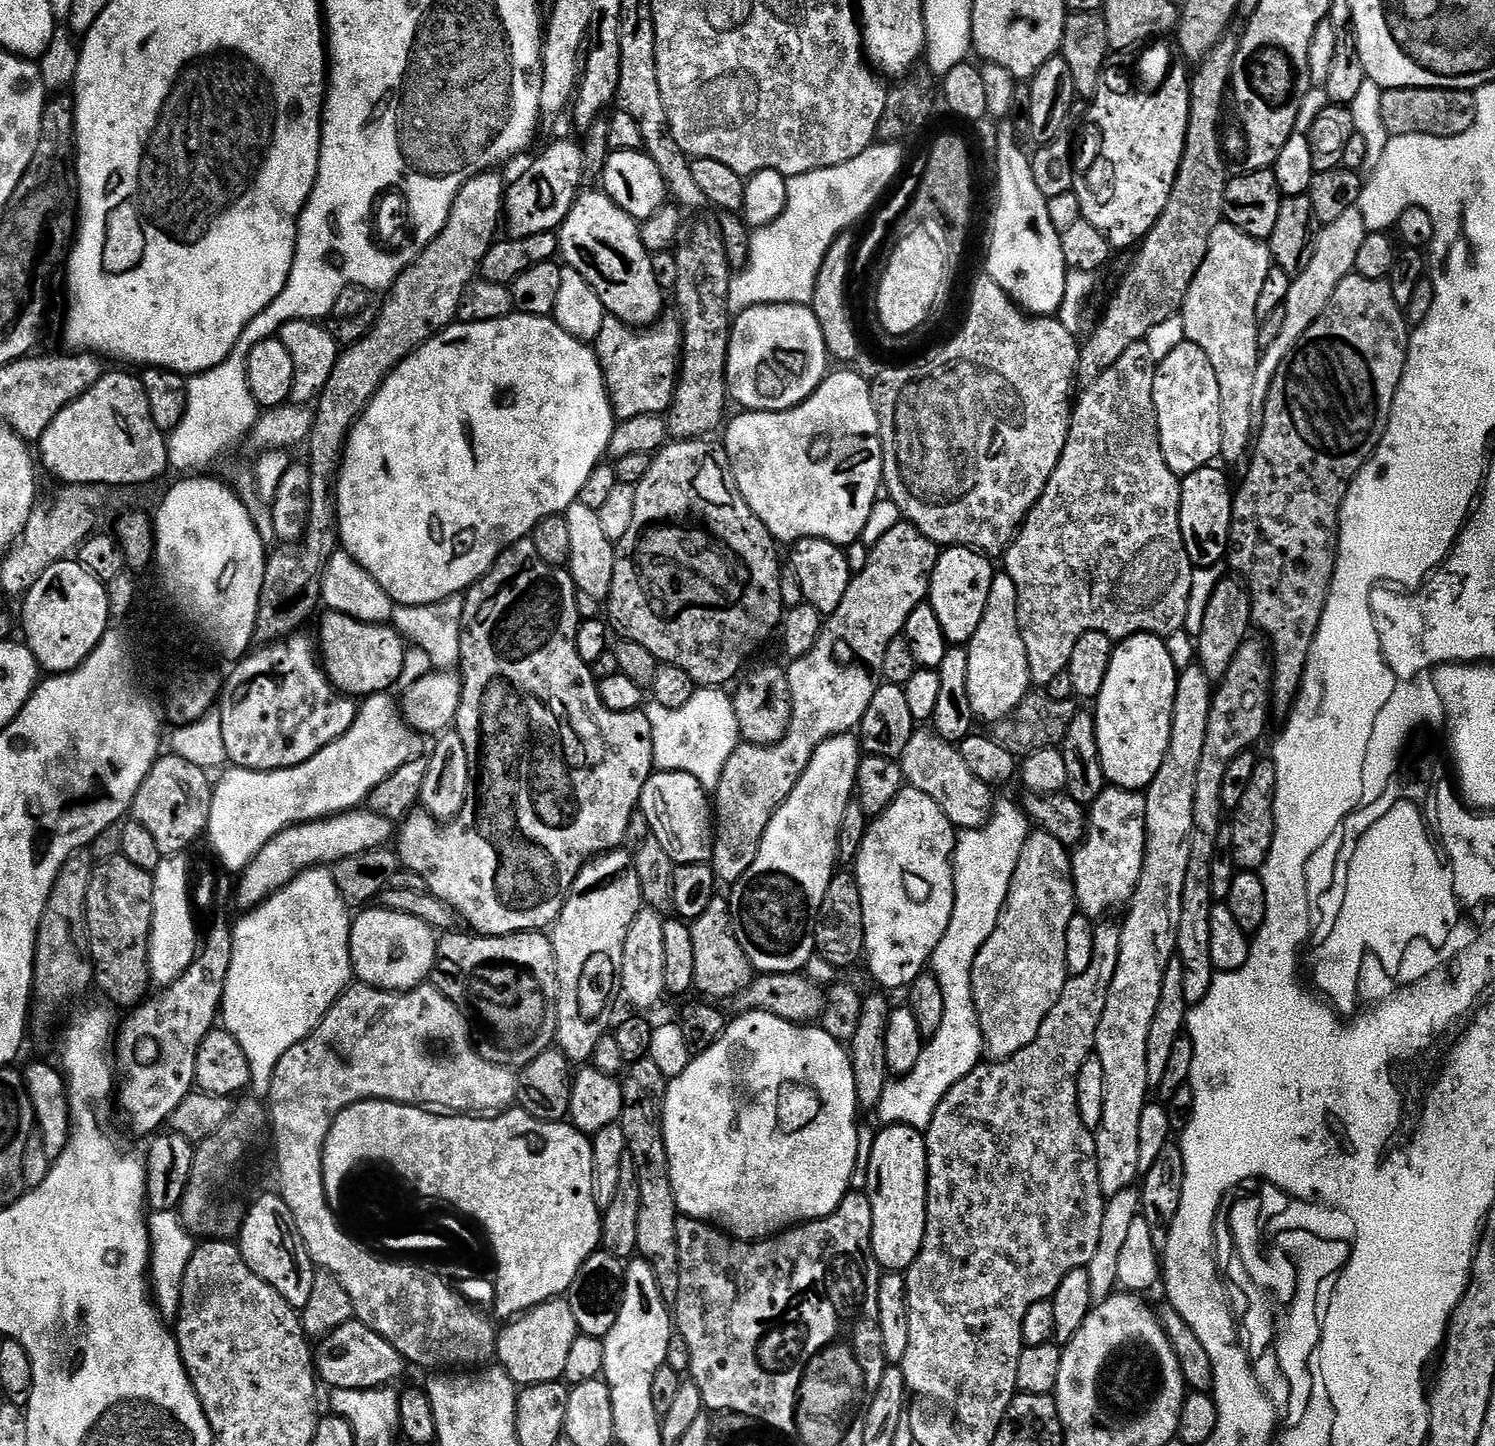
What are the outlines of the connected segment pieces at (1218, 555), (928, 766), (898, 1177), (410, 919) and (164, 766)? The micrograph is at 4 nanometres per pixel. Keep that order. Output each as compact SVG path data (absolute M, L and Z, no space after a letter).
M1216 467L1199 468L1183 477L1182 483L1188 487L1188 492L1180 492L1180 496L1188 496L1188 502L1180 502L1182 542L1193 566L1201 564L1204 568L1218 563L1223 556L1225 559L1230 548L1234 488L1228 485L1227 474Z
M922 726L913 731L911 740L900 757L900 765L905 783L929 795L941 807L954 828L963 831L980 828L989 819L989 809L986 810L982 800L990 792L989 785L971 773L959 749L951 741L939 736L935 729Z
M890 1124L879 1129L868 1152L866 1195L872 1211L872 1256L884 1268L903 1273L918 1258L928 1217L928 1145L921 1129Z
M372 906L361 912L364 913L352 924L352 937L349 935L346 940L351 967L356 967L355 979L389 992L406 992L425 983L436 965L438 936L433 927L404 911L383 906Z
M161 755L148 771L130 809L164 858L183 853L187 844L205 835L214 787L205 769L186 762L181 756L167 755Z

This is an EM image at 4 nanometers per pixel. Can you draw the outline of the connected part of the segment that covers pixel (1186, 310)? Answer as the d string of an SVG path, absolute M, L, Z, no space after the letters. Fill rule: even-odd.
M1220 222L1212 229L1206 258L1198 266L1198 274L1194 274L1184 296L1182 317L1187 343L1206 350L1210 366L1218 374L1223 459L1238 459L1244 451L1249 451L1254 440L1252 399L1256 396L1256 376L1261 375L1262 355L1256 311L1271 272L1274 272L1274 261L1267 243L1255 240L1232 224Z

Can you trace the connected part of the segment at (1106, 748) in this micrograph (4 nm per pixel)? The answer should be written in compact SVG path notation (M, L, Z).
M1140 632L1136 636L1128 637L1127 640L1119 641L1113 647L1100 695L1094 701L1100 766L1104 771L1104 779L1109 785L1117 784L1120 787L1117 789L1120 790L1128 790L1124 788L1144 790L1154 782L1158 770L1162 770L1162 762L1168 753L1172 737L1172 711L1176 697L1177 675L1178 669L1174 658L1170 658L1170 650L1165 637Z

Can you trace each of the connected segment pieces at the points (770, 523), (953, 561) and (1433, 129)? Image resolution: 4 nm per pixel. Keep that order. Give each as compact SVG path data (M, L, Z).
M832 372L816 389L812 396L805 395L793 408L781 412L758 412L744 410L728 424L724 432L724 452L727 467L730 469L730 480L741 500L744 500L754 510L754 514L764 523L766 530L777 541L795 542L803 540L805 536L815 536L822 540L829 540L832 544L849 546L864 532L868 519L872 516L872 507L876 504L876 495L882 492L884 482L884 458L882 442L880 441L880 419L876 413L876 402L873 389L856 372Z
M952 546L941 551L936 568L932 572L930 585L930 603L938 622L944 631L944 639L952 646L964 646L971 640L982 622L982 614L986 614L986 602L990 598L990 586L994 575L994 567L987 555L968 546Z
M1385 88L1378 96L1378 120L1389 137L1402 134L1457 136L1476 121L1476 98L1455 88Z

